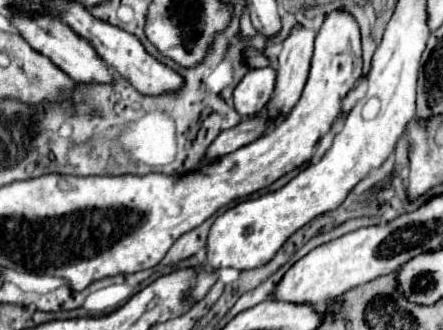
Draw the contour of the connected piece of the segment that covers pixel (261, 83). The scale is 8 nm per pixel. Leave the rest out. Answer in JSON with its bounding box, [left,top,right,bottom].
[233,67,275,115]

